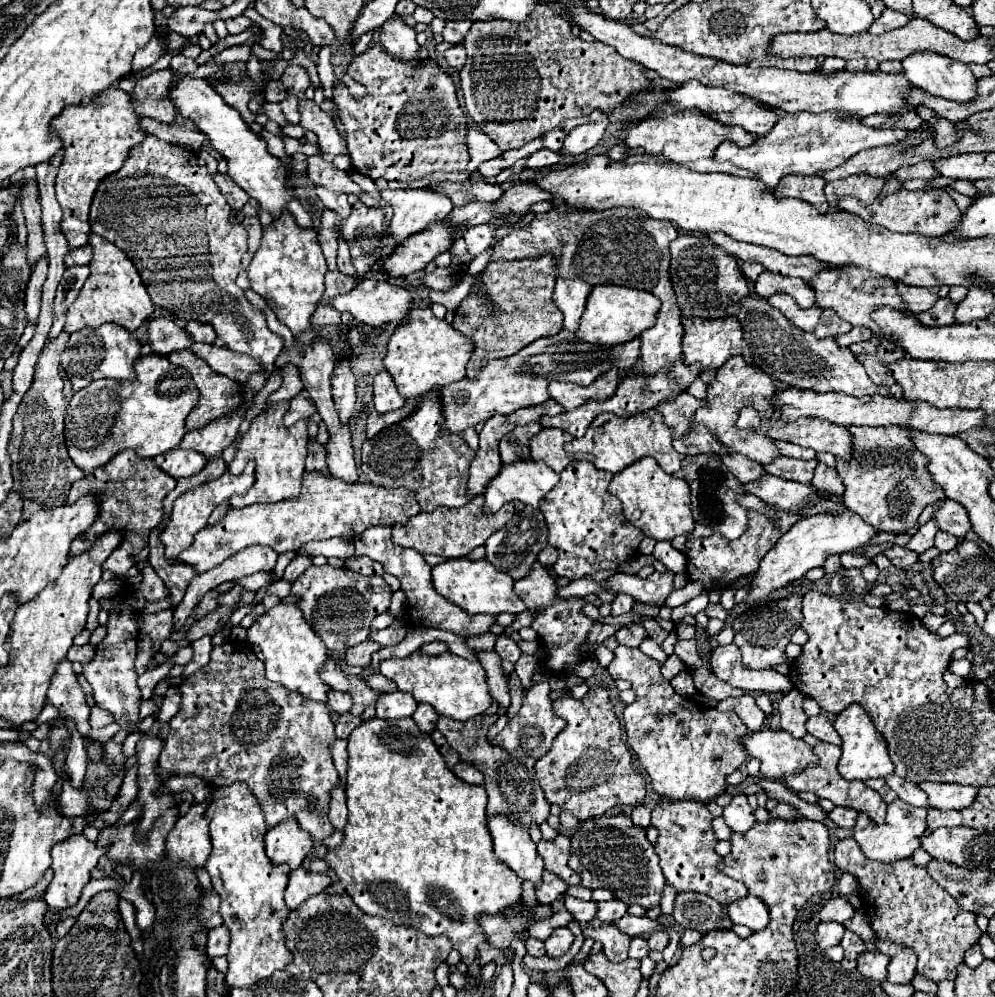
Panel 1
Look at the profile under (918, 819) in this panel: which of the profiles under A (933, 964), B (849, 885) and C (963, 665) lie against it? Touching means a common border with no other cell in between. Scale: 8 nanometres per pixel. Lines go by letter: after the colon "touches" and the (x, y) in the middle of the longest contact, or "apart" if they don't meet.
A: touches (873, 859)
B: apart
C: apart

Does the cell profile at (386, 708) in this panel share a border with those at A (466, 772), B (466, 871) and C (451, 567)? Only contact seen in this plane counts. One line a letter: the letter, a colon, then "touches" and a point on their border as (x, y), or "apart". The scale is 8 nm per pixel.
A: apart
B: touches (393, 719)
C: apart

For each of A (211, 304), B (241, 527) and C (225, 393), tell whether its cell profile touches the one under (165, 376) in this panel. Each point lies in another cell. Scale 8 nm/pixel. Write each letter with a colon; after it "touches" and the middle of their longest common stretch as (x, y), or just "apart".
A: apart
B: apart
C: touches (192, 381)

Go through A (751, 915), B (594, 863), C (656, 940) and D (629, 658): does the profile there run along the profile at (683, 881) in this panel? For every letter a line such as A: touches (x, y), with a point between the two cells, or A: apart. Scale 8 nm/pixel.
A: touches (737, 900)
B: touches (659, 864)
C: apart
D: touches (683, 799)

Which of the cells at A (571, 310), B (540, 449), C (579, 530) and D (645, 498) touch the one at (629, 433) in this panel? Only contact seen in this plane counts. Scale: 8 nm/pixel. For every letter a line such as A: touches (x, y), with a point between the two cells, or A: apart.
A: apart
B: touches (572, 452)
C: touches (599, 468)
D: touches (642, 458)

